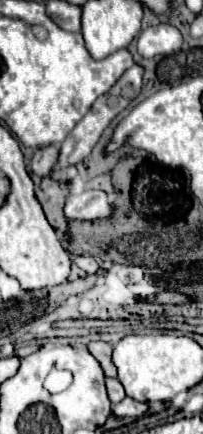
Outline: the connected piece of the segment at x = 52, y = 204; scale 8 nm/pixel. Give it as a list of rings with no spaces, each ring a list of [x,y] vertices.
[[[45,177],[39,187],[35,187],[35,197],[41,203],[47,221],[51,223],[51,227],[55,227],[57,233],[65,233],[67,229],[67,221],[65,217],[61,217],[61,205],[65,203],[65,195],[67,195],[67,187],[69,183],[61,183],[61,181],[49,181],[49,177]]]

